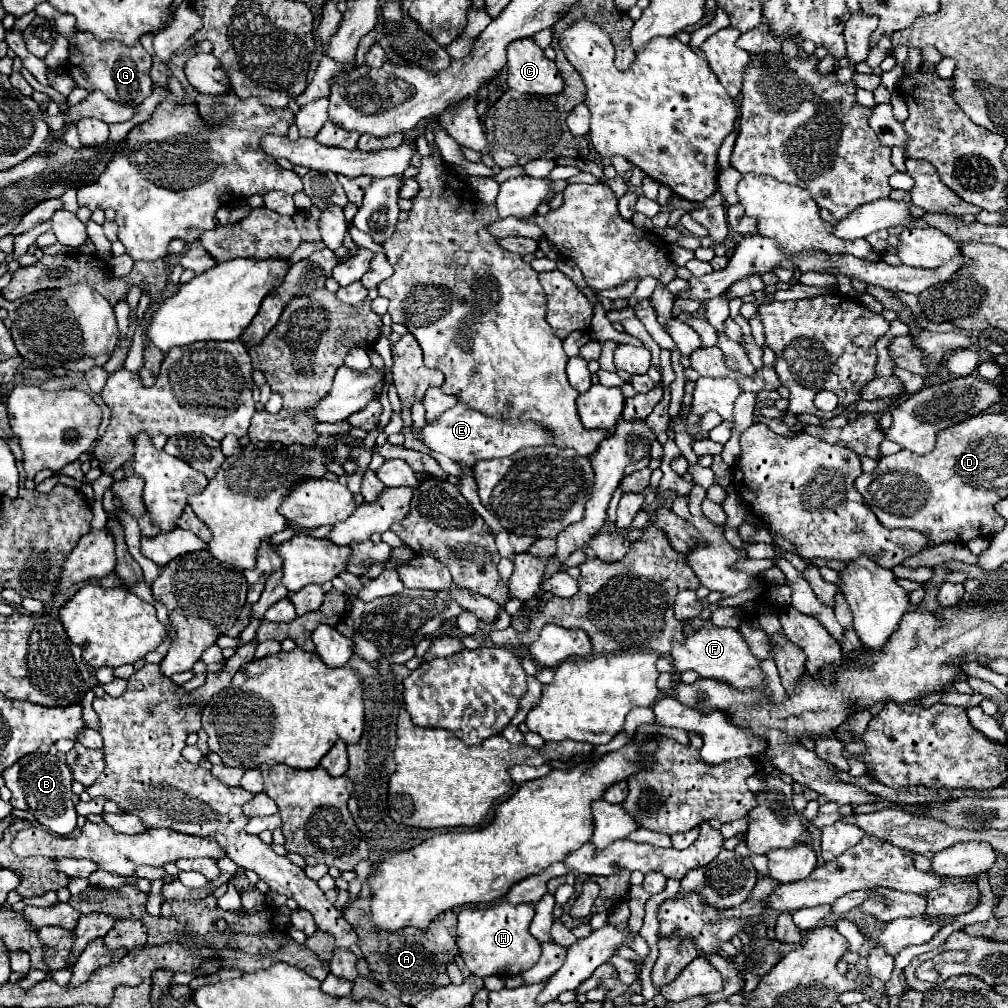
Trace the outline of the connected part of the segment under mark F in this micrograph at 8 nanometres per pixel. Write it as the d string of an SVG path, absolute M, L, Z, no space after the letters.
M718 626L698 628L692 634L686 634L686 642L676 644L676 648L672 648L670 656L672 656L672 664L678 672L694 670L702 678L716 678L716 680L732 684L738 690L766 688L766 680L764 680L766 676L760 668L760 660L756 660L756 656L752 656L748 644L740 636L740 632L734 628L718 628Z

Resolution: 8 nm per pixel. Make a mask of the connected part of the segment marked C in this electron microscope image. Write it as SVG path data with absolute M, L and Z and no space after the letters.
M532 38L508 46L508 86L526 94L560 94L564 78Z

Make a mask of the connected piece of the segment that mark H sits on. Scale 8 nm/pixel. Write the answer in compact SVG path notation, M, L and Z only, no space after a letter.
M506 900L488 908L462 908L458 912L456 946L464 966L474 976L514 976L532 968L540 958L540 942L530 934L534 906L508 904Z

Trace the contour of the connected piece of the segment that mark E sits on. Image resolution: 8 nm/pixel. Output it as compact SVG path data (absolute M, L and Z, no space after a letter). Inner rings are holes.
M456 404L452 410L444 412L434 426L424 426L420 430L420 436L424 444L440 452L448 458L462 460L466 466L474 466L476 460L482 458L506 458L514 452L526 448L526 446L546 446L552 444L552 436L548 430L540 428L534 422L522 422L522 420L496 420L490 416L484 416L476 410L464 408L464 404Z

